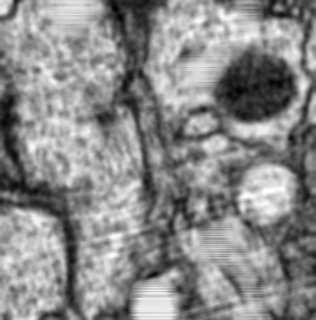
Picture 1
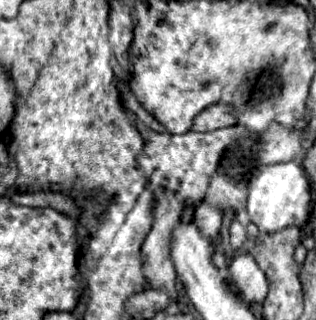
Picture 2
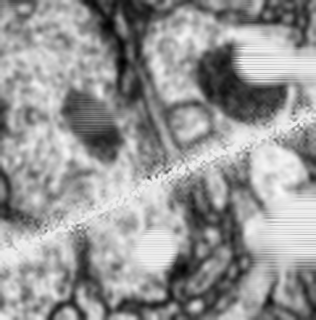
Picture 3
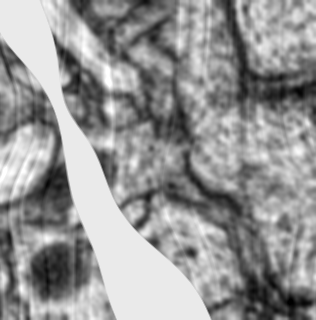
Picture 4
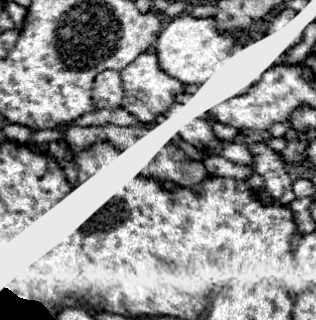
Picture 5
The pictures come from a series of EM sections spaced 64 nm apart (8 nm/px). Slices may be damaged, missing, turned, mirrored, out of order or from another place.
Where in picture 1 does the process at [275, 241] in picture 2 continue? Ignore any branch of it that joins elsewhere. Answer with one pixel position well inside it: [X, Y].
[274, 294]

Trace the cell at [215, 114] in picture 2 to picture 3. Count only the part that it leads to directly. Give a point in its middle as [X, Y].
[185, 124]

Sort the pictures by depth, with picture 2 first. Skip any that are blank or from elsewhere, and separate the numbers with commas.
2, 4, 1, 5, 3

